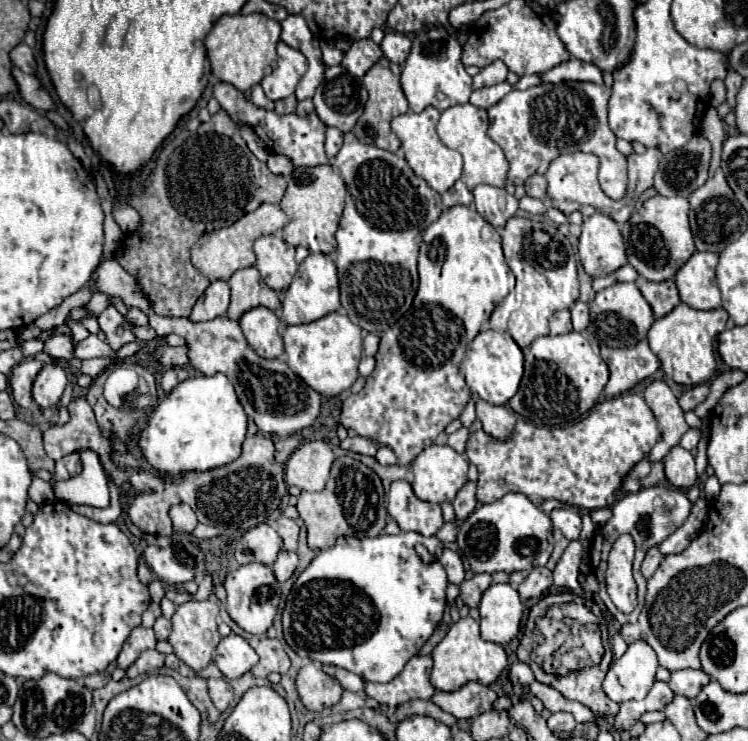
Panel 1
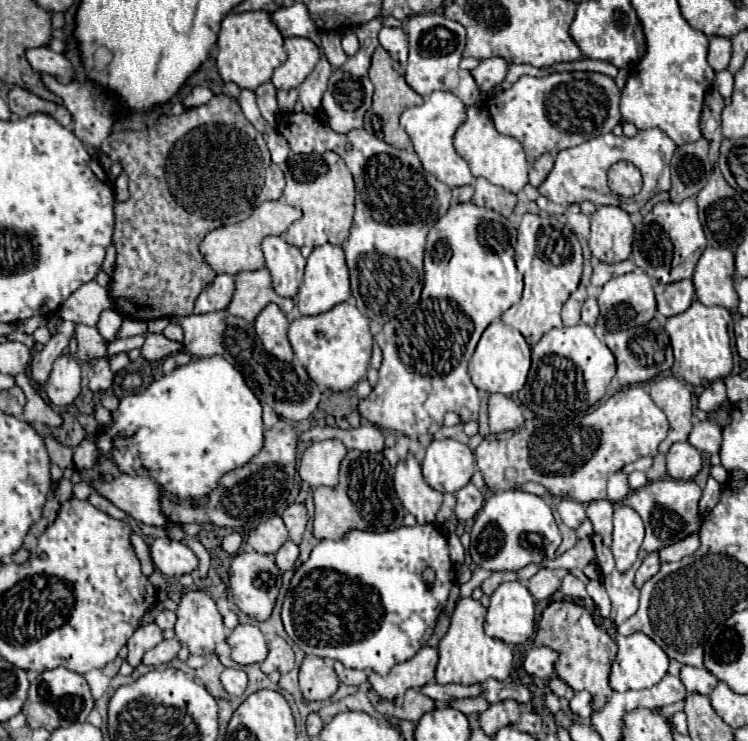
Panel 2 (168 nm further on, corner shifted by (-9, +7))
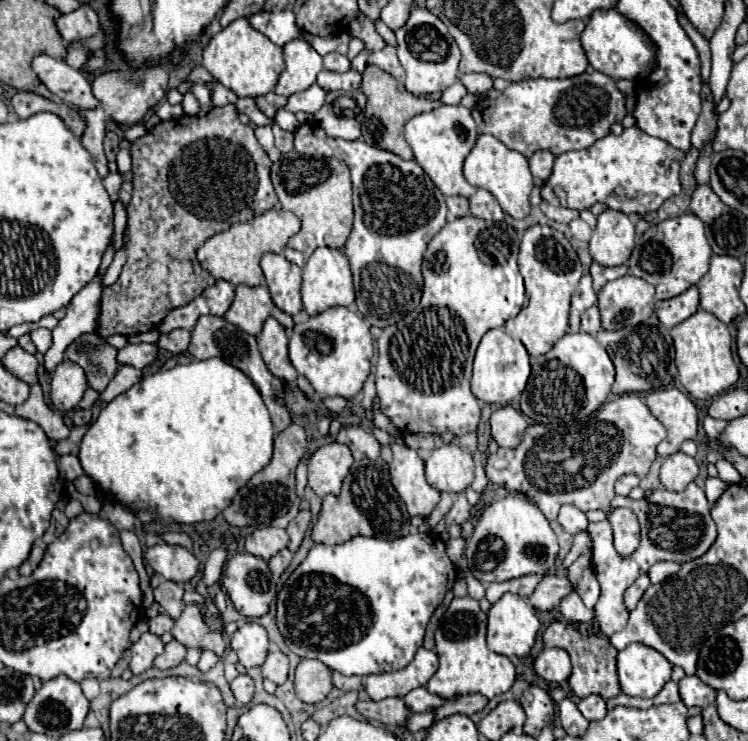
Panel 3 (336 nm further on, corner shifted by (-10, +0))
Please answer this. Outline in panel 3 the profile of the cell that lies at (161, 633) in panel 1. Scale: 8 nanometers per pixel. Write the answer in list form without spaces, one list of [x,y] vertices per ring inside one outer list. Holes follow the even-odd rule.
[[[158,614],[154,618],[150,618],[150,632],[156,636],[162,636],[164,632],[170,632],[174,626],[174,620],[168,614]]]

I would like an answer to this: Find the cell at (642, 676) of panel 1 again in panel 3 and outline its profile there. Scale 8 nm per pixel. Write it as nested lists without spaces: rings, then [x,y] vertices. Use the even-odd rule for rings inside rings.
[[[630,644],[618,652],[618,680],[622,694],[654,698],[670,680],[672,664],[654,648]]]

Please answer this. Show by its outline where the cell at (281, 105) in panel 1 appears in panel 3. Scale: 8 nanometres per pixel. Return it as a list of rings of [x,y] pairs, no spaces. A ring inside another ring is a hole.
[[[268,92],[268,94],[264,94],[264,96],[258,96],[258,98],[256,98],[256,104],[258,104],[258,108],[260,108],[266,116],[274,118],[276,112],[286,106],[286,98],[284,98],[284,96],[278,96],[278,94],[274,94],[274,92]]]

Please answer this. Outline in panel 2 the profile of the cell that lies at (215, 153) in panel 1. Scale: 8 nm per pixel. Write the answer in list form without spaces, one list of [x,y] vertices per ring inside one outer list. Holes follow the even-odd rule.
[[[215,95],[209,103],[201,105],[201,107],[193,107],[193,109],[185,109],[181,115],[169,115],[169,117],[159,117],[155,125],[143,129],[143,131],[113,131],[101,145],[101,151],[107,153],[113,161],[123,163],[123,169],[129,177],[129,199],[127,201],[117,201],[115,203],[115,231],[113,231],[113,241],[117,245],[117,261],[115,261],[115,271],[111,275],[111,285],[109,285],[109,295],[113,299],[115,311],[123,313],[129,319],[137,319],[137,321],[151,321],[151,319],[159,319],[159,317],[177,317],[177,315],[191,315],[193,313],[193,303],[199,297],[199,293],[203,291],[205,285],[209,285],[215,279],[215,271],[205,263],[205,259],[199,253],[199,243],[203,241],[203,237],[223,225],[233,225],[243,221],[245,217],[249,217],[253,213],[255,207],[259,207],[265,201],[275,201],[283,195],[285,189],[285,179],[281,169],[271,161],[269,149],[265,145],[263,135],[245,119],[239,103],[227,95]]]

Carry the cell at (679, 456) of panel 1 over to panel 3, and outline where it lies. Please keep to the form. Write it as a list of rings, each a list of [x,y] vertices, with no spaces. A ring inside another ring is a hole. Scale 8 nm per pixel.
[[[676,452],[668,458],[664,458],[664,464],[660,468],[660,482],[664,488],[682,492],[690,482],[694,482],[698,476],[698,464],[692,456],[684,452]]]

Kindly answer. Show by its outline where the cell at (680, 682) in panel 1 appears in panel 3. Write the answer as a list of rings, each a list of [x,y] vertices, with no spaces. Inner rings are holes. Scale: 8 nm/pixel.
[[[684,676],[680,682],[680,696],[686,706],[700,706],[706,708],[708,704],[714,704],[716,690],[704,684],[698,676]]]

